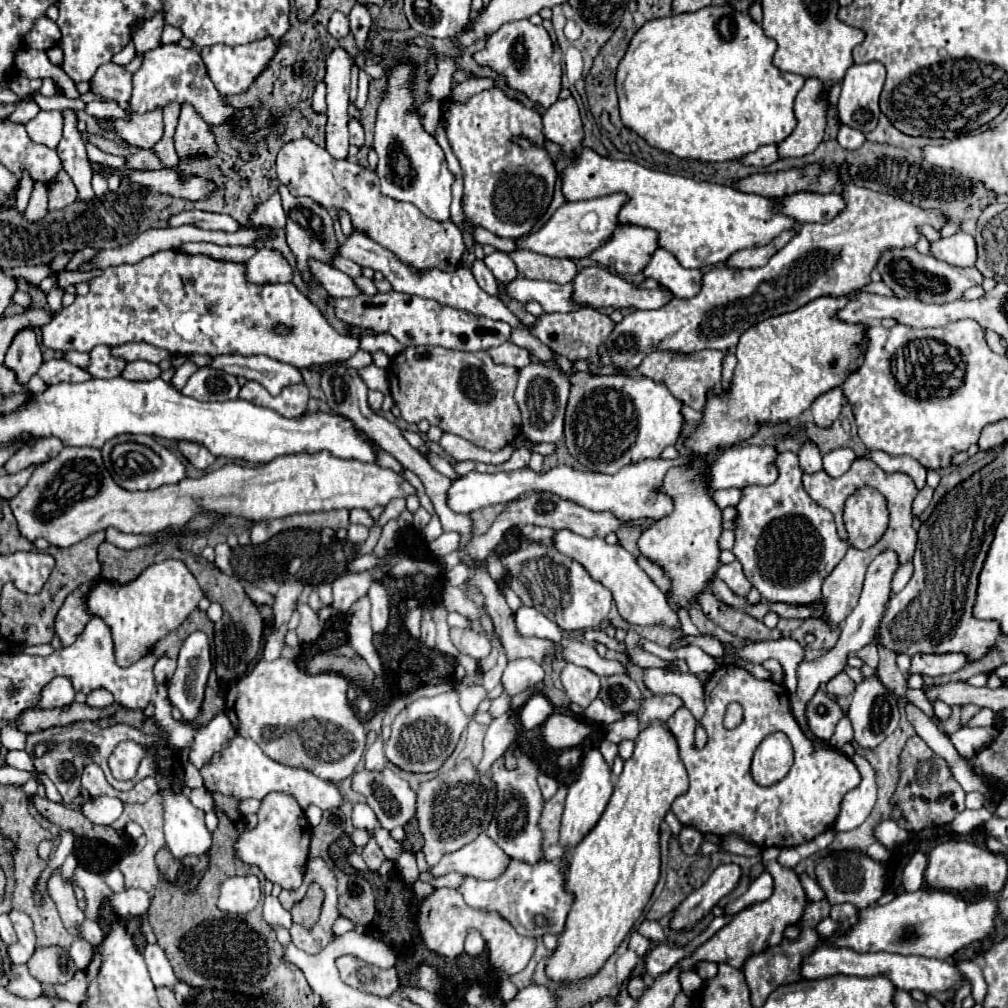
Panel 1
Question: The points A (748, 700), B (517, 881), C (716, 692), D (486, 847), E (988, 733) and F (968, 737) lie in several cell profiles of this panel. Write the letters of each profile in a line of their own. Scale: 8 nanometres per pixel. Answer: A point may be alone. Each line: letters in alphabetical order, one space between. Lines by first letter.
A C
B
D
E F

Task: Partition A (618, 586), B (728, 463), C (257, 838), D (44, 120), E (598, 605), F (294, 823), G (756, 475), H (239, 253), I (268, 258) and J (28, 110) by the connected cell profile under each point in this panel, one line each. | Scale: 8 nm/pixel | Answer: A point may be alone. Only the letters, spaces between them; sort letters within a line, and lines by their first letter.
A
B G
C F
D
E
H
I
J

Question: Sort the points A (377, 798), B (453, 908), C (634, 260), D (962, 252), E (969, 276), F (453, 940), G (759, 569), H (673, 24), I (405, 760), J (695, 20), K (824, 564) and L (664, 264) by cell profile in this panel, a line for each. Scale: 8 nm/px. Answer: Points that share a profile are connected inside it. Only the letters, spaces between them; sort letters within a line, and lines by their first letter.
A
B F
C
D
E
G K
H J
I
L

